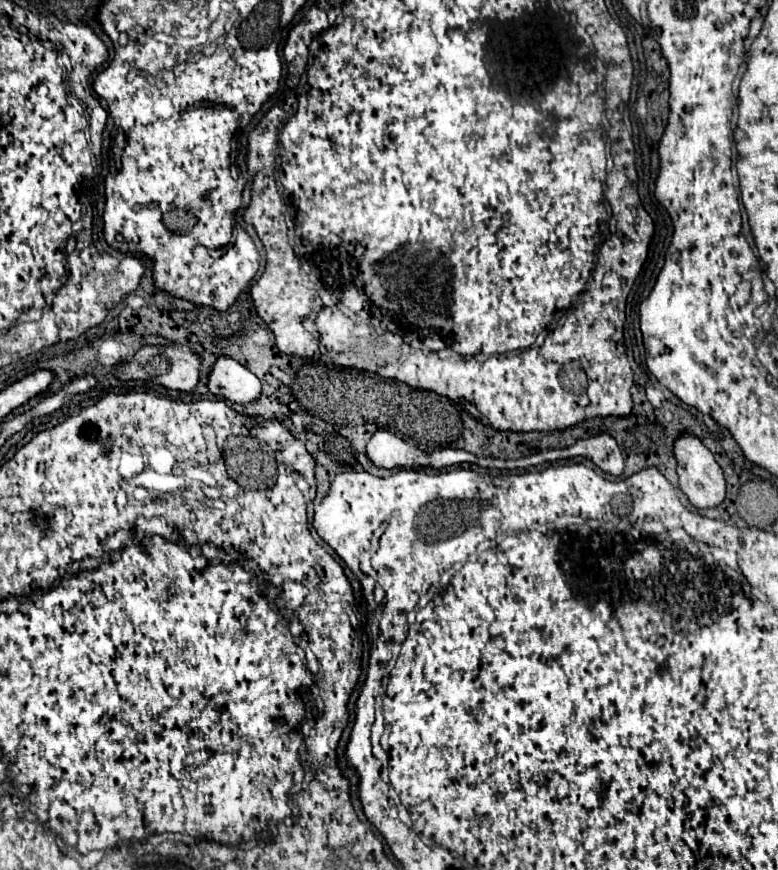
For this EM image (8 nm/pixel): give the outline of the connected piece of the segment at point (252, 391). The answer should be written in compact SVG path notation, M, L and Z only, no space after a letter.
M220 356L208 374L208 390L230 402L254 402L260 396L260 388L260 380L228 356Z

